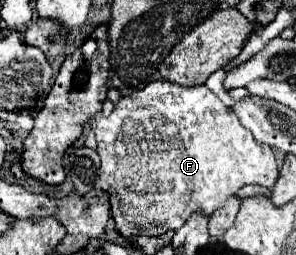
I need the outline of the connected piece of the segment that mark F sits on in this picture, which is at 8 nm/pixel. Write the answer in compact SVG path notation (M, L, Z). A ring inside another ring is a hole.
M155 80L145 90L119 100L121 110L127 114L127 126L115 128L115 110L109 118L99 118L95 138L99 142L97 154L101 156L99 188L109 194L111 216L115 228L123 238L137 236L161 236L167 230L177 230L189 220L193 212L201 212L207 218L221 208L229 196L233 196L245 184L259 184L273 188L279 178L279 166L269 146L259 146L251 132L241 126L229 106L225 106L207 86L181 86L169 80ZM115 136L121 142L135 142L135 146L115 146Z

